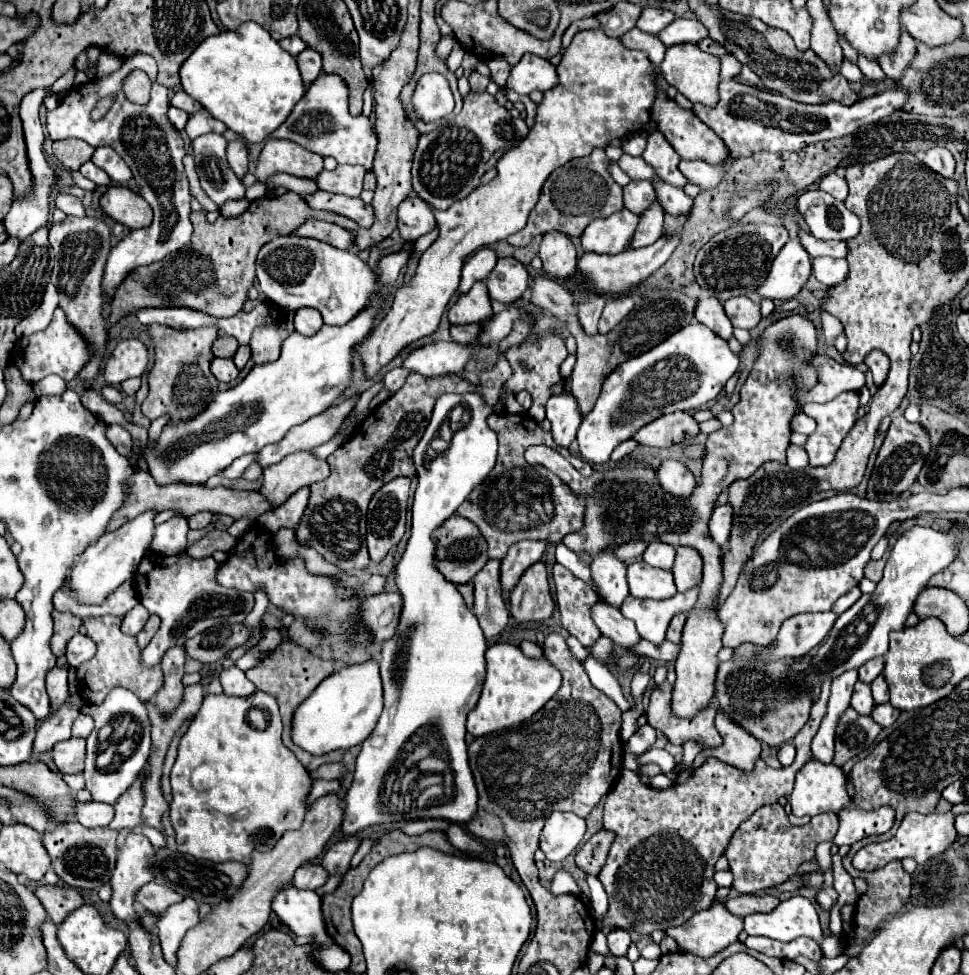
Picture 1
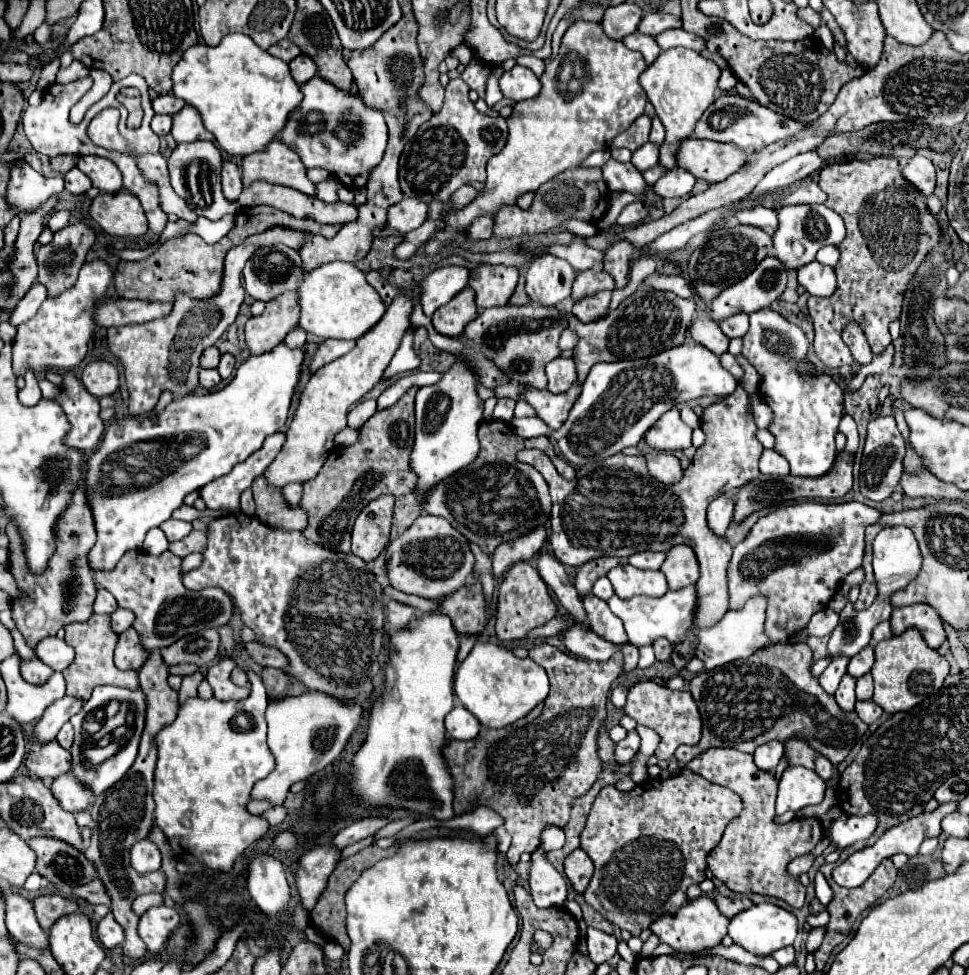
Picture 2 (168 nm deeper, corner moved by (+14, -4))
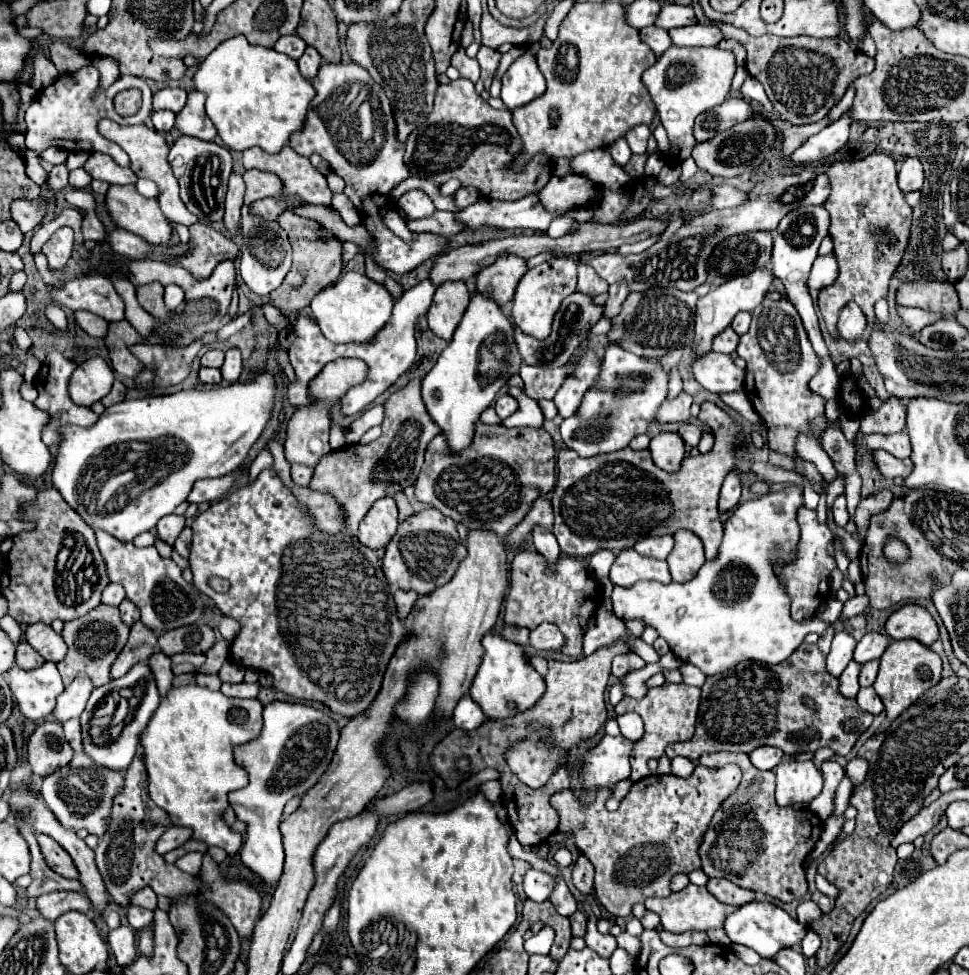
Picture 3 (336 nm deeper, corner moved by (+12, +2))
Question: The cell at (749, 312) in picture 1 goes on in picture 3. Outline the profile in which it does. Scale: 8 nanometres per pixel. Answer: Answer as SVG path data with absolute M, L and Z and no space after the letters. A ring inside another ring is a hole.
M738 313L736 317L734 317L734 321L732 321L732 329L738 333L738 335L744 335L746 331L748 331L748 327L750 327L750 313Z

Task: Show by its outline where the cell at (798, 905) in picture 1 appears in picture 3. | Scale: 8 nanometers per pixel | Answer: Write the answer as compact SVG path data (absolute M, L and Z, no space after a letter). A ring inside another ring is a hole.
M752 901L752 903L742 905L738 911L730 913L724 919L722 929L730 937L732 943L750 947L764 959L772 959L780 949L800 943L804 939L804 935L806 935L806 927L802 923L798 923L784 909L780 909L780 907L776 907L776 905L768 903L768 901Z

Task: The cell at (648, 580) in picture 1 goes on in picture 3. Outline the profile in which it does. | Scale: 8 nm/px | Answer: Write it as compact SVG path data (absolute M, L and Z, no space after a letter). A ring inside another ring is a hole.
M624 549L618 553L612 569L610 581L620 587L630 587L636 581L660 581L670 583L670 571L666 561L644 557L634 549Z

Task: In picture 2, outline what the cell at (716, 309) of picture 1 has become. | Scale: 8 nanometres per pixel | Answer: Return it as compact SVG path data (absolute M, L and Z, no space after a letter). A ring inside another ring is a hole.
M702 311L690 325L690 335L696 343L702 343L704 347L708 347L712 353L722 355L724 351L728 351L728 343L730 339L720 331L718 323L714 319L710 319L708 311Z

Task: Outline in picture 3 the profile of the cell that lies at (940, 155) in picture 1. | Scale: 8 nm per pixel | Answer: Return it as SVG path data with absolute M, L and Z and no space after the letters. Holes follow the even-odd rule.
M908 157L902 161L900 173L898 173L898 185L904 193L918 191L924 183L924 169L922 163L916 157Z

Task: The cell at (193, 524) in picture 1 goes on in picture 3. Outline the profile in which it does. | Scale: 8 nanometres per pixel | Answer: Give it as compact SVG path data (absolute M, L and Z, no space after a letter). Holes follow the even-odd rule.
M168 515L168 517L162 517L156 525L156 535L160 541L168 543L168 545L174 545L176 537L180 535L180 531L184 529L184 517L182 515Z

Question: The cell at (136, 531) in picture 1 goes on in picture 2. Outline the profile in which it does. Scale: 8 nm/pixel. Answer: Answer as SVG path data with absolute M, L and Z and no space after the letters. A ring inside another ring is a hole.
M278 343L272 351L250 357L244 361L234 379L220 391L206 393L206 395L188 395L184 399L172 401L158 417L152 415L140 415L140 417L128 417L124 421L114 421L100 443L100 447L88 457L86 467L86 493L90 495L90 505L94 511L96 521L96 533L98 541L88 551L88 565L94 573L98 571L112 571L116 563L124 557L126 551L140 549L144 535L148 529L158 527L166 519L170 519L172 511L178 509L184 501L184 497L206 483L230 473L230 469L244 461L248 455L258 451L268 435L278 433L284 423L288 421L288 411L292 403L292 395L296 391L296 385L300 381L300 371L304 363L306 349L304 347L288 347L286 343ZM116 467L126 469L132 479L148 479L148 485L128 485L120 487L120 491L102 491L102 479Z

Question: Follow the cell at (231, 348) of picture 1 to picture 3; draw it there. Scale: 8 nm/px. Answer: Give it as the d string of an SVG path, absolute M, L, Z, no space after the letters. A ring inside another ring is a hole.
M208 349L206 353L202 353L200 363L202 363L202 367L216 367L216 369L220 369L222 363L224 363L224 351Z

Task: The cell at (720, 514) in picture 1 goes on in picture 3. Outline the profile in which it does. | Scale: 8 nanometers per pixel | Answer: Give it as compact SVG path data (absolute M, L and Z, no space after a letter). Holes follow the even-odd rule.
M730 471L728 477L722 483L722 491L720 491L720 511L730 511L732 507L736 507L740 501L740 479L736 471Z

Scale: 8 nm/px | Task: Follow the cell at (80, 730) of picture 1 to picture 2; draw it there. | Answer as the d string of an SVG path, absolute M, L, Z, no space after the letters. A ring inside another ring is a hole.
M64 723L64 727L60 729L56 741L58 741L64 749L70 749L70 747L72 747L72 737L74 737L74 729L72 729L72 725L70 725L70 723Z

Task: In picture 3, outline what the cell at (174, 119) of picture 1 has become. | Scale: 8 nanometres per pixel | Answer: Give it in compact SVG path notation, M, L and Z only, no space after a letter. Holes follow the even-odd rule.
M154 111L152 113L152 123L154 123L154 129L158 133L164 133L164 131L170 131L174 127L174 113L172 111Z

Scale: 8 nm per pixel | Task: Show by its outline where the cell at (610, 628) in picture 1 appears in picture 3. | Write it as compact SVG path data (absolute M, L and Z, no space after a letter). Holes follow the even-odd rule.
M534 527L532 529L532 539L534 539L534 545L536 545L536 551L540 555L544 555L544 559L554 565L554 561L558 561L560 557L560 549L558 549L558 543L556 543L556 537L544 529L544 527Z

